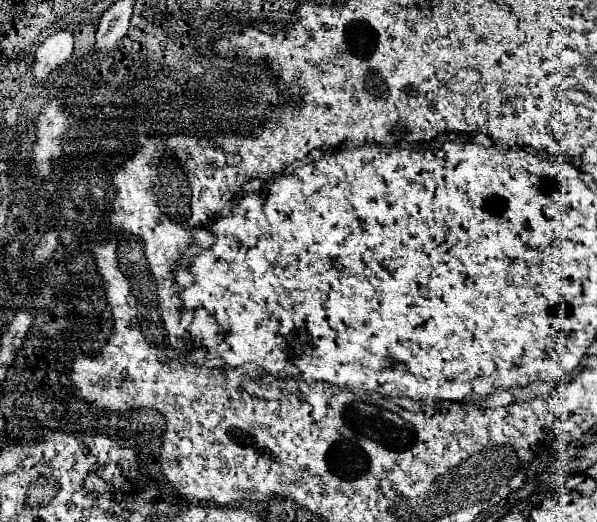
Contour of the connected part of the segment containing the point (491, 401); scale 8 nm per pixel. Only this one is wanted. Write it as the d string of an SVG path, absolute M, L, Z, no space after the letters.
M501 389L495 390L485 399L484 408L505 407L513 400L513 393Z

